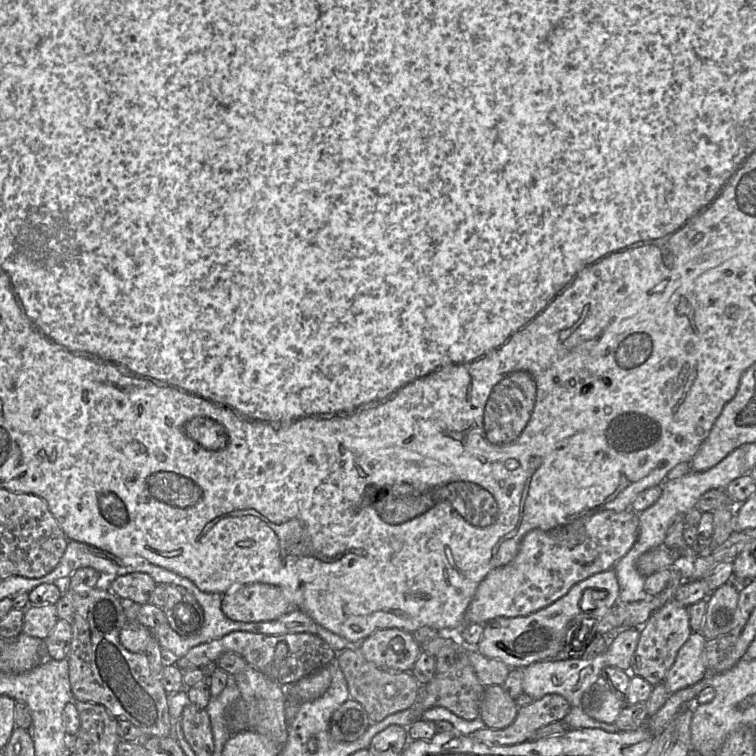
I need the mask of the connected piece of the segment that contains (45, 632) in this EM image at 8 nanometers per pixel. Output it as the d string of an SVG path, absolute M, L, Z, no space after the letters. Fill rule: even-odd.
M33 604L24 610L22 632L28 636L46 639L58 621L56 604Z

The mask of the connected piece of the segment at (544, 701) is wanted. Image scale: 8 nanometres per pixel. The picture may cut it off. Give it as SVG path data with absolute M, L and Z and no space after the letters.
M547 694L532 703L519 707L515 720L506 728L485 727L468 735L489 745L513 745L531 740L534 733L552 723L562 720L569 713L568 701L558 694Z

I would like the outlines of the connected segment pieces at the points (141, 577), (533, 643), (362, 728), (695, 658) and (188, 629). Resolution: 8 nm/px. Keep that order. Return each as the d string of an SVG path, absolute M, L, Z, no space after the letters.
M134 572L115 578L110 590L120 599L130 599L142 605L150 603L150 597L156 586L157 583L148 574Z
M613 568L602 571L576 583L552 604L525 616L500 617L484 624L476 650L489 658L499 659L510 668L523 668L535 662L553 659L566 646L569 625L583 614L603 617L619 597L619 585Z
M348 699L331 716L329 733L335 742L353 742L359 739L370 725L370 720L361 704Z
M693 631L679 649L663 681L670 694L692 686L707 676L704 663L705 641L700 631Z
M166 585L166 603L162 607L171 628L182 637L197 636L204 624L204 613L195 597L185 588L177 585Z

